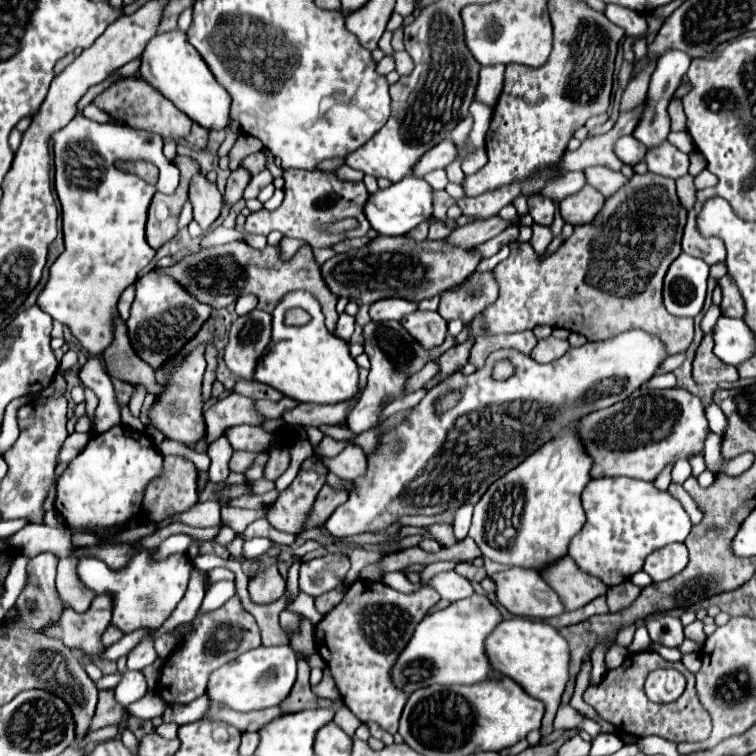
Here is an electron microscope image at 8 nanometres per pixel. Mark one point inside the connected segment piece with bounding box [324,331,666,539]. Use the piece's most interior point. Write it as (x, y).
(447, 461)

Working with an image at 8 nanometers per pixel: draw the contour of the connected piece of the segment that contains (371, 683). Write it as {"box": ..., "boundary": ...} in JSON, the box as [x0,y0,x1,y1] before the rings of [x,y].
{"box":[314,581,438,733],"boundary":[[[356,581],[348,587],[340,605],[336,605],[314,629],[316,651],[326,661],[342,701],[364,723],[374,721],[388,733],[398,731],[398,719],[406,703],[406,695],[390,681],[390,667],[406,647],[414,627],[438,603],[434,589],[420,589],[404,595],[380,581]]]}

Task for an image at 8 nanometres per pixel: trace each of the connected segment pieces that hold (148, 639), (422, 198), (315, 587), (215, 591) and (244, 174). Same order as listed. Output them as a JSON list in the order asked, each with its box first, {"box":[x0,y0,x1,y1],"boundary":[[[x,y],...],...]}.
[{"box":[128,629,156,671],"boundary":[[[148,629],[146,635],[140,639],[140,643],[130,651],[128,669],[140,671],[146,665],[154,663],[154,657],[156,657],[156,651],[154,651],[154,645],[152,645],[152,629]]]},{"box":[364,175,432,235],"boundary":[[[408,175],[402,181],[370,195],[364,205],[364,215],[372,229],[376,229],[380,235],[406,235],[422,221],[432,217],[432,187],[424,179]]]},{"box":[300,555,350,597],"boundary":[[[324,555],[300,565],[300,589],[312,597],[326,593],[342,585],[344,575],[350,569],[350,559],[346,555]]]},{"box":[200,581,236,613],"boundary":[[[218,581],[218,583],[214,583],[214,585],[208,589],[200,611],[204,613],[204,611],[218,609],[218,607],[224,605],[234,593],[236,593],[236,583],[234,583],[234,581]]]},{"box":[224,169,250,205],"boundary":[[[244,169],[232,171],[232,175],[228,177],[228,183],[226,183],[224,203],[226,203],[226,205],[234,205],[236,201],[240,201],[240,199],[242,199],[242,191],[244,191],[244,187],[248,185],[248,181],[250,181],[248,171],[244,171]]]}]

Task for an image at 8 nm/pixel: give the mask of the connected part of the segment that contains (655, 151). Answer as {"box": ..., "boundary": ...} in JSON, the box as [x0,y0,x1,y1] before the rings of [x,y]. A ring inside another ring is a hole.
{"box":[646,141,688,179],"boundary":[[[664,141],[646,153],[646,165],[656,175],[678,179],[688,173],[688,155]]]}

